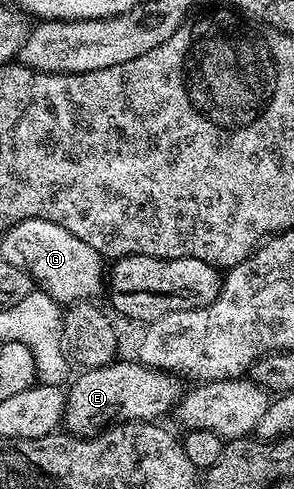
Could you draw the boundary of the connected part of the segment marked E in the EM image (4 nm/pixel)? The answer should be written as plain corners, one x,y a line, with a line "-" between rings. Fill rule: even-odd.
115,361
103,367
83,370
75,374
65,392
66,407
62,410
65,430
80,439
90,439
105,431
107,427
122,421
158,421
166,410
173,408
183,394
184,387
179,378
145,367
143,363
-
179,383
179,384
178,384

